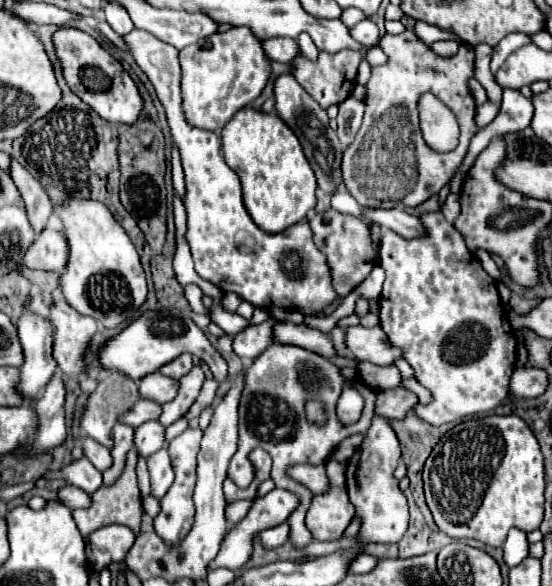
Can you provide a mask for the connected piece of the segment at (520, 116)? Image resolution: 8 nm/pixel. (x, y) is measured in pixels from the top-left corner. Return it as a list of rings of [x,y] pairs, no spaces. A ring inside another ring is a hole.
[[[506,88],[506,90],[504,90],[504,98],[502,98],[500,114],[472,138],[472,144],[470,144],[470,148],[468,148],[468,154],[466,154],[462,166],[458,168],[456,176],[454,176],[452,182],[450,182],[450,186],[452,186],[450,192],[458,192],[458,190],[462,188],[462,180],[464,180],[466,172],[468,172],[470,166],[474,164],[476,156],[490,144],[492,138],[498,138],[498,136],[502,136],[502,134],[522,132],[524,128],[530,126],[532,114],[534,114],[532,102],[530,102],[528,98],[524,98],[518,90]]]

